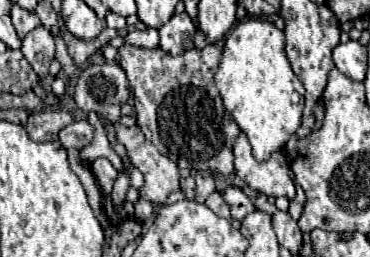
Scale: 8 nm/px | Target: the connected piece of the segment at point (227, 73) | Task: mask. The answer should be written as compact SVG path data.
M249 19L227 33L215 85L225 109L247 135L257 161L267 161L271 153L283 149L301 125L305 89L287 61L283 31L267 21Z

